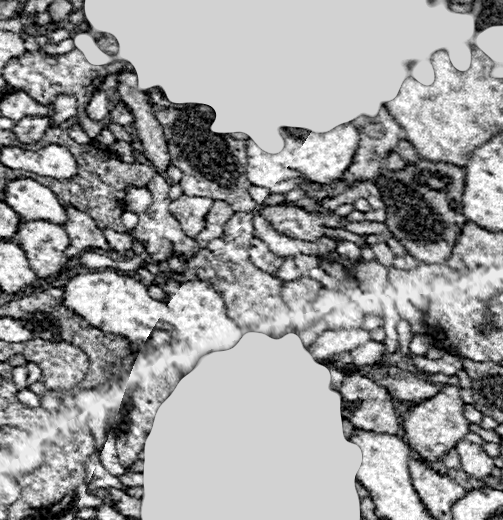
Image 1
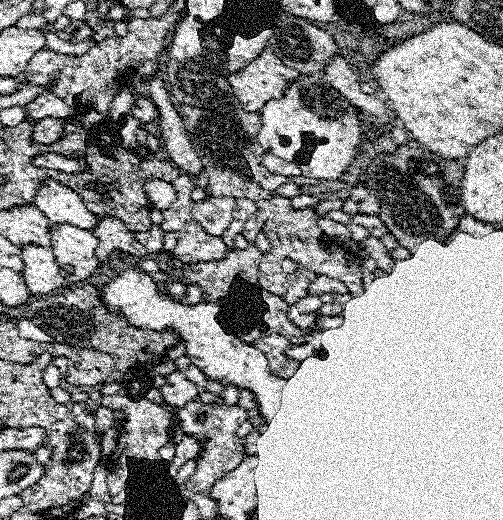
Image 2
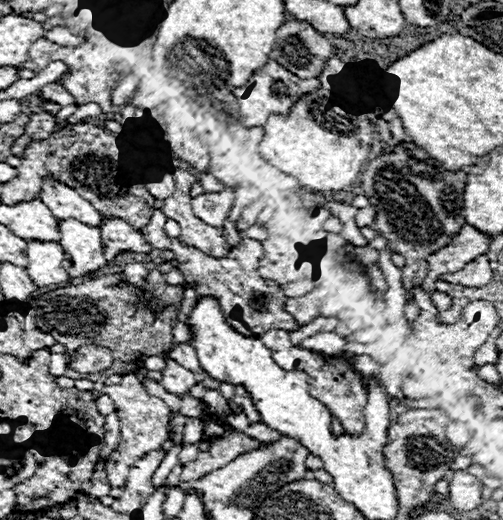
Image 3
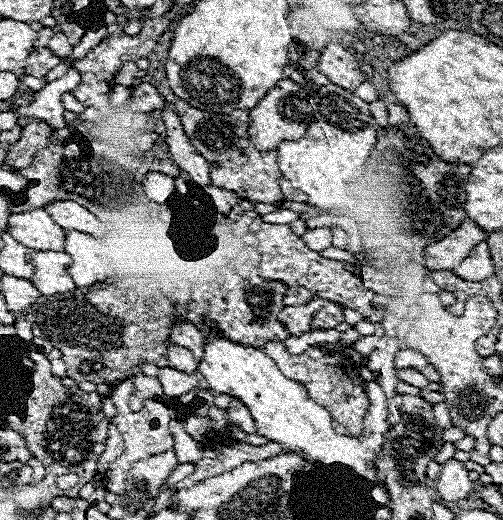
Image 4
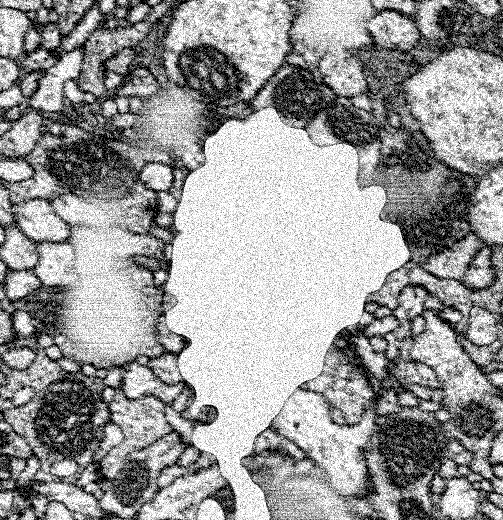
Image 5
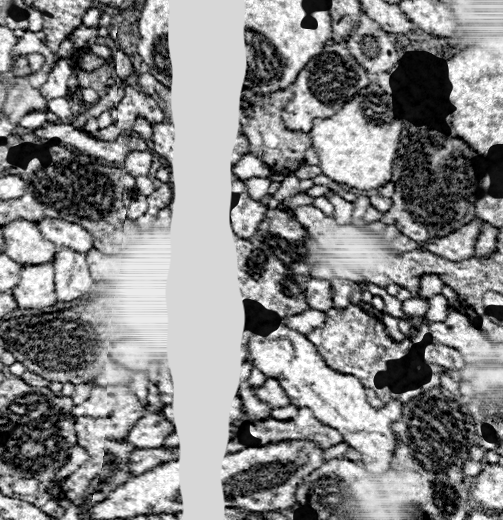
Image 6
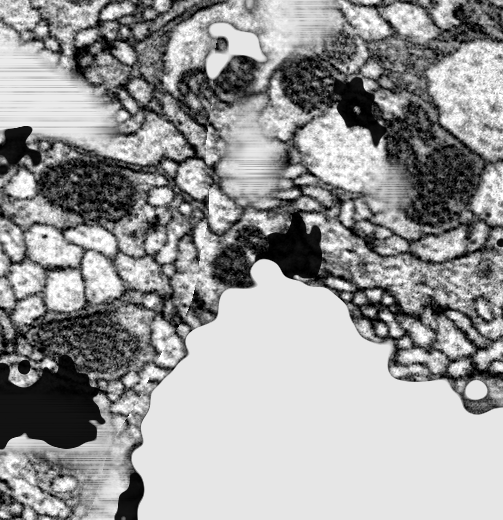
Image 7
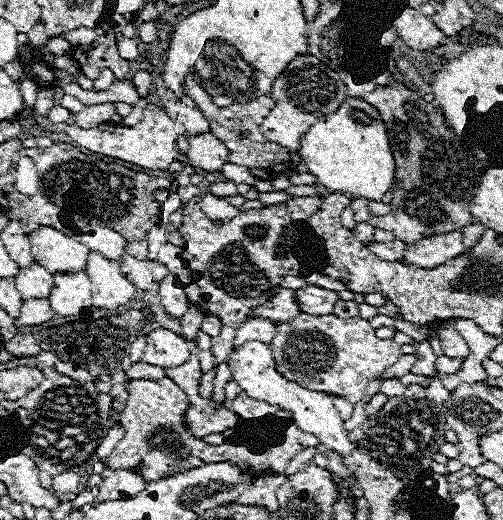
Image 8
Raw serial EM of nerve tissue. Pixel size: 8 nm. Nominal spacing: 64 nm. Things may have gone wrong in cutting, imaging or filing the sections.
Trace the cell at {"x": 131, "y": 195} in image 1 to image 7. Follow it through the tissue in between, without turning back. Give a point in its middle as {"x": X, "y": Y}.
{"x": 161, "y": 196}

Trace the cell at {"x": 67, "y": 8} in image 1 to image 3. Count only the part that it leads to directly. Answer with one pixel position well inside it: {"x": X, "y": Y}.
{"x": 33, "y": 1}

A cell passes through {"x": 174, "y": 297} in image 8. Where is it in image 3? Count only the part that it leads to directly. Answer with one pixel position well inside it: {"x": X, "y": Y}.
{"x": 181, "y": 354}

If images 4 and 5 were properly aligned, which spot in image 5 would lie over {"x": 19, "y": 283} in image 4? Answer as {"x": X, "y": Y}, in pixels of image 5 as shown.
{"x": 15, "y": 271}

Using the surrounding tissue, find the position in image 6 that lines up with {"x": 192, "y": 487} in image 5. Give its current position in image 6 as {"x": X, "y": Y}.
{"x": 173, "y": 472}

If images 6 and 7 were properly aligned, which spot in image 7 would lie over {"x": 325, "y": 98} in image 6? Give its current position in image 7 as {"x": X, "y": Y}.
{"x": 299, "y": 100}

